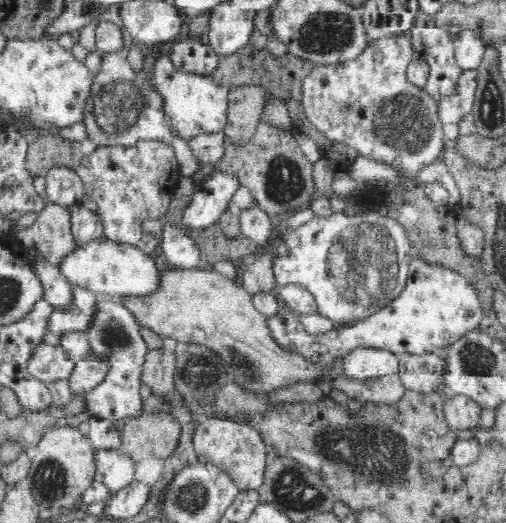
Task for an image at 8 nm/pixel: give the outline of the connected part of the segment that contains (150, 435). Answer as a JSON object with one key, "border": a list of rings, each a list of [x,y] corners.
{"border":[[[170,413],[131,417],[118,433],[120,449],[134,463],[145,458],[166,458],[176,446],[181,425],[173,420]]]}

